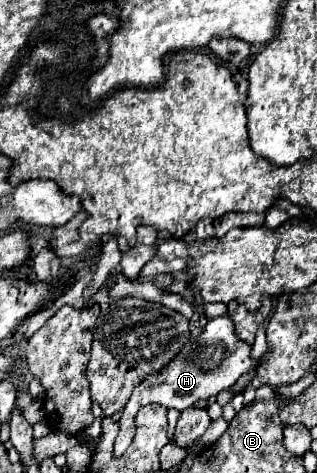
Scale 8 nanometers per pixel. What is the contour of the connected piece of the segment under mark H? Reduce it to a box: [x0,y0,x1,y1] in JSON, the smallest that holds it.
[114,316,258,456]

